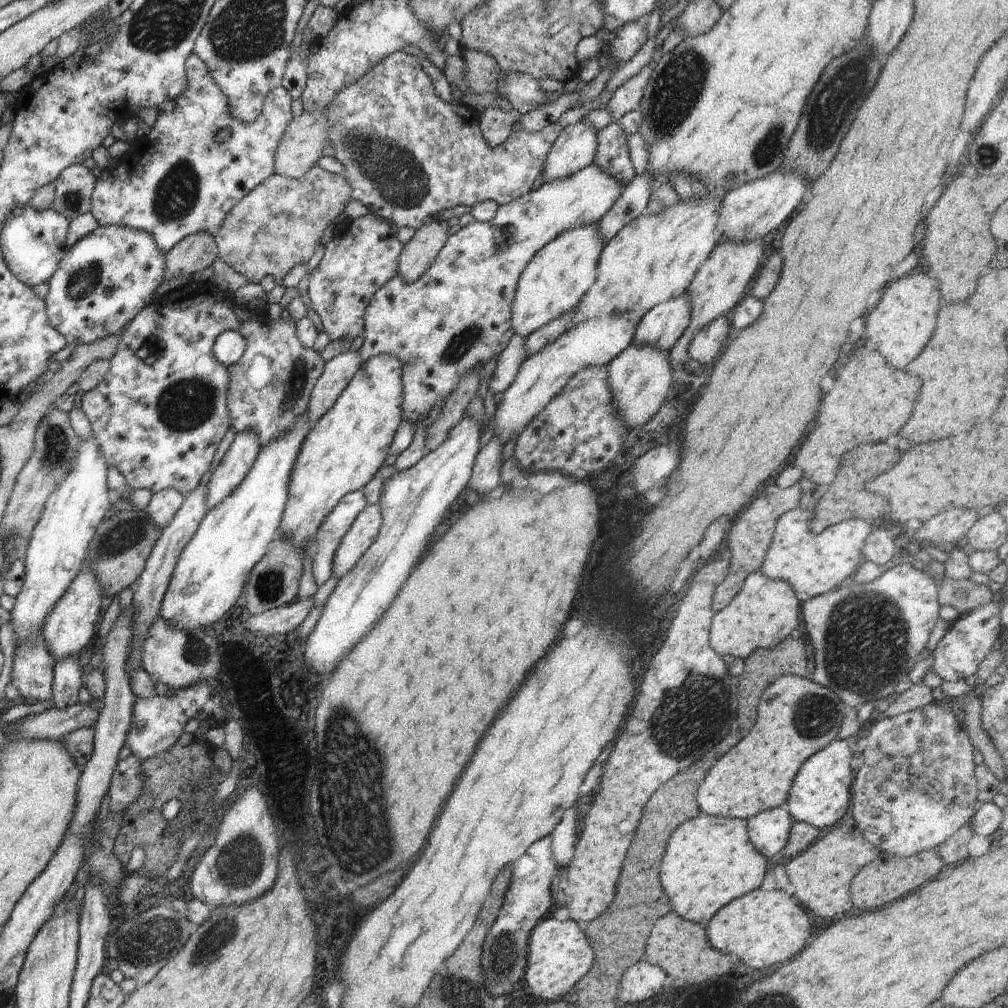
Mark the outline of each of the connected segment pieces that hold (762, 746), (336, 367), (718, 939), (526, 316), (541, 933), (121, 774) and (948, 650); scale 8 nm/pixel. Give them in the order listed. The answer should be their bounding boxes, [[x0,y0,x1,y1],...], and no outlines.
[[697,675,850,820],[307,350,362,425],[706,888,811,969],[510,222,604,338],[522,918,595,1002],[108,754,144,814],[932,601,1004,681]]

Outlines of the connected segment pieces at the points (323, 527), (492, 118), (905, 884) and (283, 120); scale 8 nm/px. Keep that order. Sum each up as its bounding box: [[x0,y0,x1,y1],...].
[[309,491,367,587],[479,108,520,146],[851,849,944,912],[90,54,293,255]]

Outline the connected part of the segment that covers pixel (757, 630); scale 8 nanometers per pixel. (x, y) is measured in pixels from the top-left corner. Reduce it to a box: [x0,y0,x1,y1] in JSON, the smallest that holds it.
[709,571,802,660]

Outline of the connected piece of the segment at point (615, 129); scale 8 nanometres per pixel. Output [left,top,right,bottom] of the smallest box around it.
[594,122,636,186]

